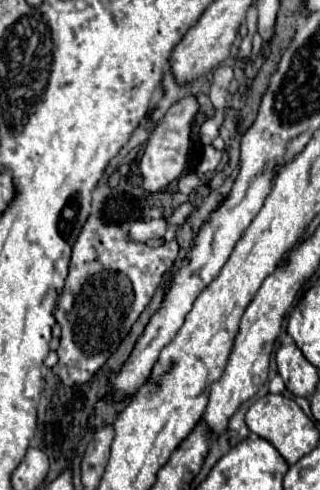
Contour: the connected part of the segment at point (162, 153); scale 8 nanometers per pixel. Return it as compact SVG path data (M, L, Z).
M186 95L180 101L176 101L164 115L164 119L154 127L154 131L148 137L146 149L142 153L140 159L140 173L142 173L142 189L156 193L162 191L168 183L172 183L174 179L178 179L184 171L186 165L186 157L188 157L188 149L190 149L190 127L192 127L192 119L198 113L200 105L196 101L194 95Z

